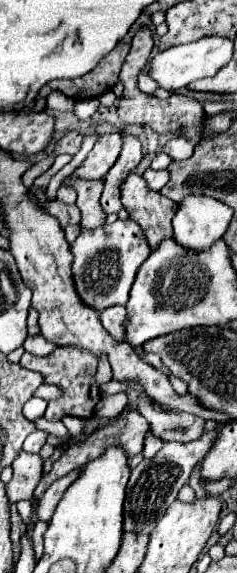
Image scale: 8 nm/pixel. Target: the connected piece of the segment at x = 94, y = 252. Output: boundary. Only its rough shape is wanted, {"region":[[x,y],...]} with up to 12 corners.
{"region":[[129,218],[71,244],[77,294],[103,312],[127,302],[151,250]]}

